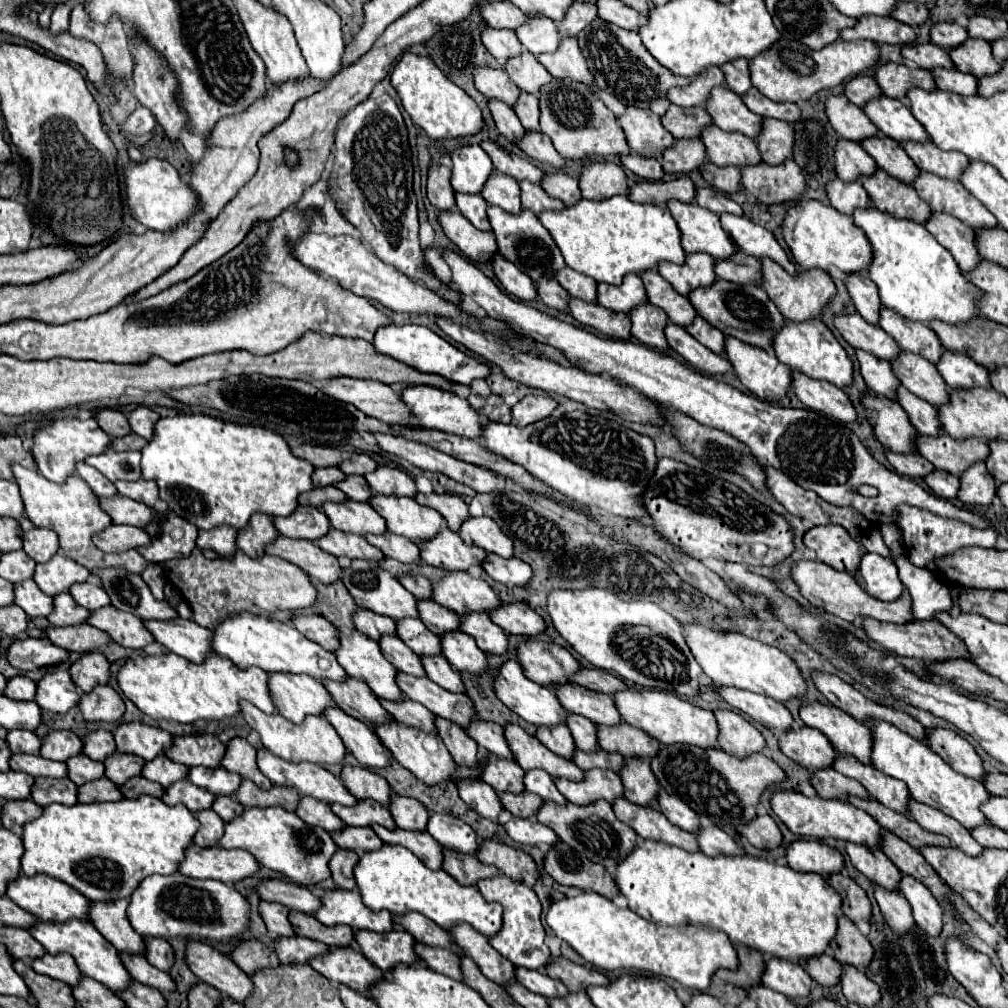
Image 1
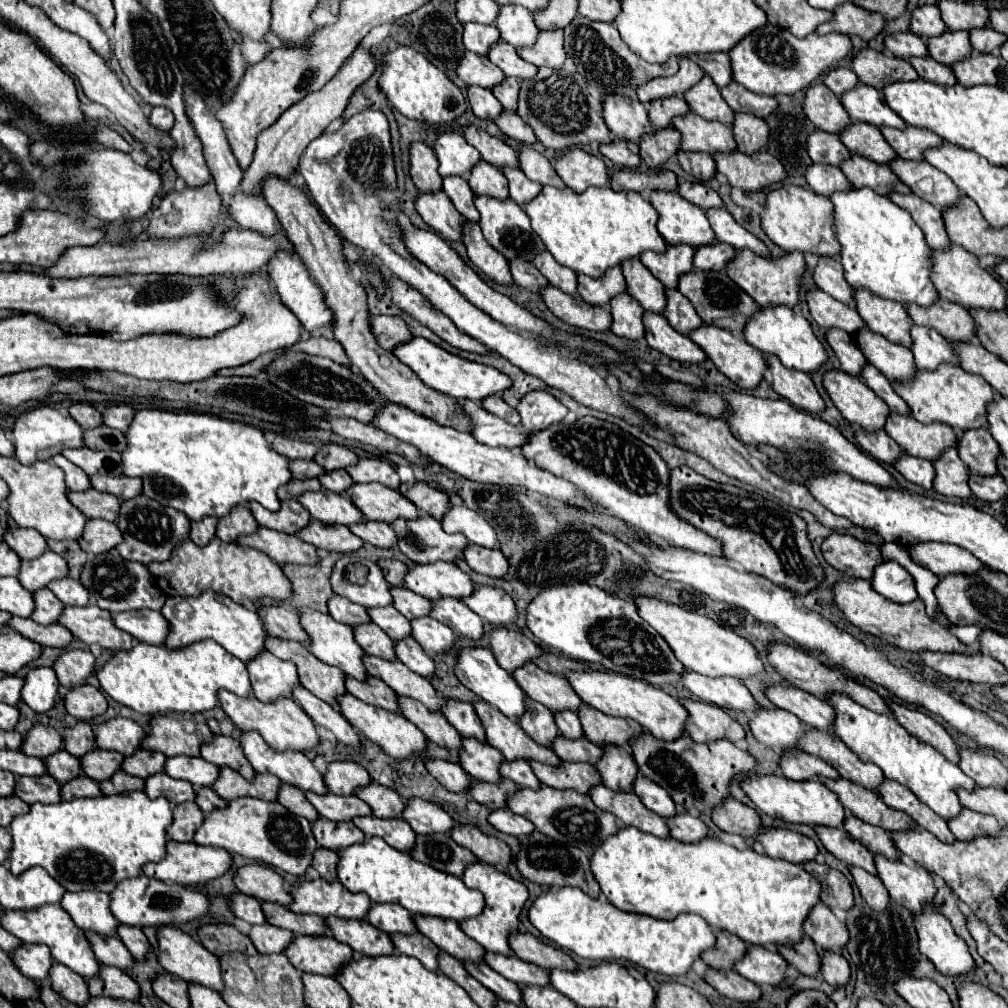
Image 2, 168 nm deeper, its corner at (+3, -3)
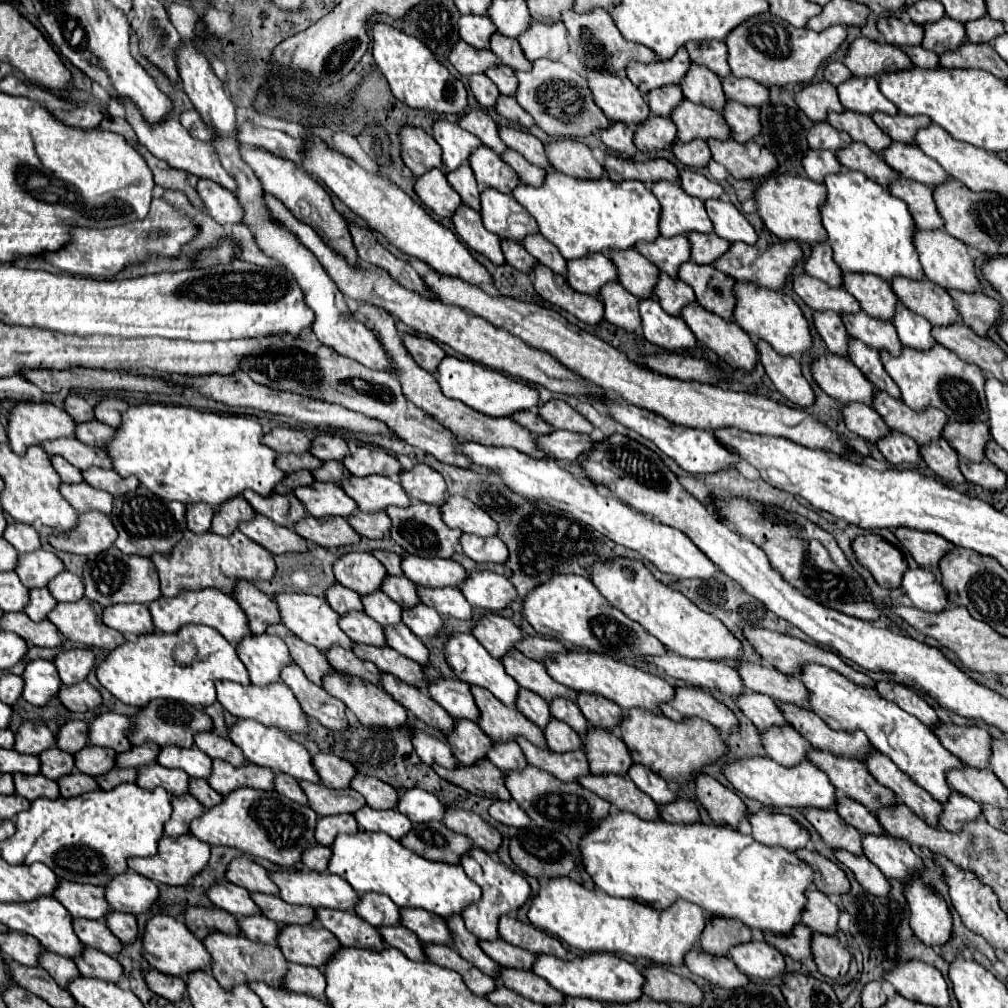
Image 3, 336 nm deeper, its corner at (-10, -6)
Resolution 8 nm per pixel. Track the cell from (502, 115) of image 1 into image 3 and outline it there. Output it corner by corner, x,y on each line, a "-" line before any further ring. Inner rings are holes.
487,75
469,77
469,85
471,85
471,91
473,91
475,99
479,101
479,105
483,109
495,109
501,93
497,91
497,85

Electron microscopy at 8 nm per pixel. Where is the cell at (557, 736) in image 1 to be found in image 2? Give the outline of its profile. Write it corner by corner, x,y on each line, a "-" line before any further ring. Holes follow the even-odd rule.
526,696
526,712
518,718
520,726
528,736
532,736
538,744
550,746
550,742
558,736
558,728
554,722
554,716
548,708
544,708
540,702
534,702

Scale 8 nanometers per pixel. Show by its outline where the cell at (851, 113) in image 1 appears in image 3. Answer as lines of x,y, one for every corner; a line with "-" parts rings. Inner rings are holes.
827,81
811,83
811,85
803,87
795,95
795,99
797,99
797,105
801,107
801,111
815,123
825,123
829,111
835,111
835,113
845,111
845,107
839,101
837,89

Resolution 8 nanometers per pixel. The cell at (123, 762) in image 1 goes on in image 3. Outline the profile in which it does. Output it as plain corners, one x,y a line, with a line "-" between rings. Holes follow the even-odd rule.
87,745
79,753
75,753
77,769
91,777
99,777
111,771
115,767
115,759
117,759
117,753
113,749
105,749
97,745

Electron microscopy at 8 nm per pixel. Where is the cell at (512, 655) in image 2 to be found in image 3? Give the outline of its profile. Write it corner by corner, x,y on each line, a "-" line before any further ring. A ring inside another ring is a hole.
485,615
473,629
475,639
497,659
503,659
517,643
523,641
523,633
513,621
501,615

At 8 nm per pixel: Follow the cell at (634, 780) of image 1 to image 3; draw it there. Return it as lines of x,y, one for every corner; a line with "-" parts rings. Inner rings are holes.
591,727
585,735
585,747
593,775
625,777
633,765
627,745
613,731
599,731

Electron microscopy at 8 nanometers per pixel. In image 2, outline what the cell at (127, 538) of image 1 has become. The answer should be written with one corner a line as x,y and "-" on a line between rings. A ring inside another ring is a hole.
92,518
86,520
84,532
78,540
80,548
84,552
92,552
92,554
104,554
108,550
112,550
114,546
118,546
122,542
122,534
118,530
118,526
114,522
106,522
100,518

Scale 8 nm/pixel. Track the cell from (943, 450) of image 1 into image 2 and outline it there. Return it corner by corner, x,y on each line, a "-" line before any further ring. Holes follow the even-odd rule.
890,412
884,430
894,438
900,448
924,460
936,460
948,446
956,444
956,434
948,424
920,424
912,416

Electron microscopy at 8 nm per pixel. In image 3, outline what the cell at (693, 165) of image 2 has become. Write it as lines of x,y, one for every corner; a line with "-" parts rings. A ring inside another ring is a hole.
695,139
693,143
677,141
673,145
673,153
681,163
685,163
691,169
705,169
707,163
713,159
711,151
709,151
709,145
701,139

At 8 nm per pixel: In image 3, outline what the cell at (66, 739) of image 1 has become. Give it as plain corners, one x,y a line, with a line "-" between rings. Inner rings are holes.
27,721
17,731
15,751
19,751
19,753
41,755
43,751
47,751
55,745
57,745
57,737
47,725
33,725
33,723

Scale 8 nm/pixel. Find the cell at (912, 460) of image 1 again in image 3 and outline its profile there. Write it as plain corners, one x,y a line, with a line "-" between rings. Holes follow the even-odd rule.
863,403
845,405
843,415
845,415
845,425
849,427
849,431
853,431
855,435
867,439
873,445
877,445
883,437
889,435
887,423
869,405
863,405

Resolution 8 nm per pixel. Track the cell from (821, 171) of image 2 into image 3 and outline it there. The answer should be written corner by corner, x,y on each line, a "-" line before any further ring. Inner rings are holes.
809,151
803,159
803,169
815,183
823,183
827,175
841,173
841,163
837,161
837,155
831,151

